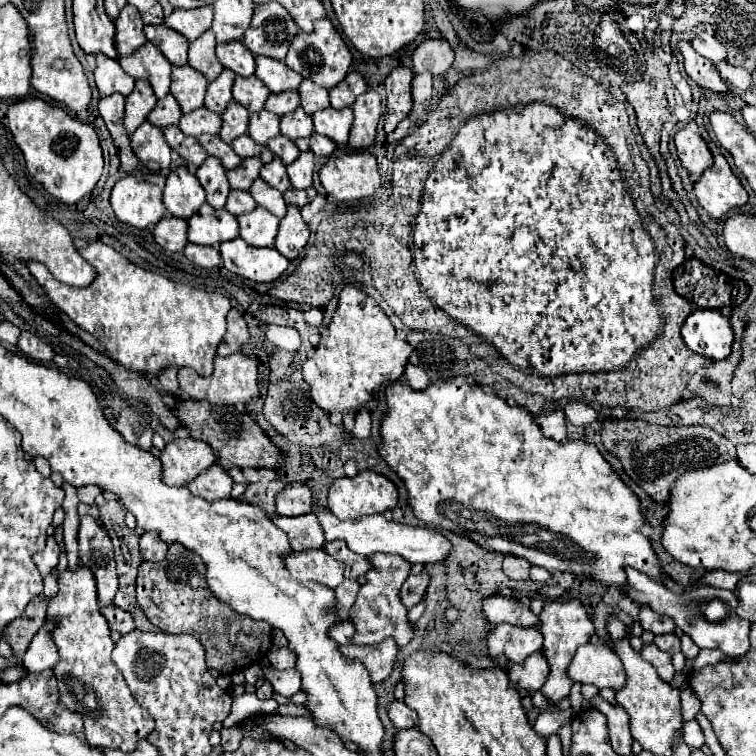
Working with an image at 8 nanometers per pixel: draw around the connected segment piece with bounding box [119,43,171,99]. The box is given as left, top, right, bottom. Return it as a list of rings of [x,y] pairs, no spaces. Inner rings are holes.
[[[145,43],[137,51],[133,51],[127,57],[119,57],[119,63],[125,73],[129,73],[135,79],[145,79],[151,83],[157,99],[165,97],[169,93],[171,83],[171,63],[165,59],[165,55],[153,45]]]

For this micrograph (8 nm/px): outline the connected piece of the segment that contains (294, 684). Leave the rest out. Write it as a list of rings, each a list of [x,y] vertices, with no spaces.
[[[267,669],[263,673],[265,681],[269,681],[275,689],[275,693],[291,697],[301,689],[301,675],[297,673],[297,669],[287,669],[287,671],[279,671],[279,669]]]

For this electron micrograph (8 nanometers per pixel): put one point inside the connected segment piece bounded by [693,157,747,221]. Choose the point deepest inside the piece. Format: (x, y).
(718, 190)

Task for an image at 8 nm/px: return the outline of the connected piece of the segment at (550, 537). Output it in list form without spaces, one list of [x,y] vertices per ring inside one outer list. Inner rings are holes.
[[[453,377],[451,381],[437,381],[427,385],[427,389],[423,391],[415,391],[409,385],[403,383],[393,383],[385,389],[385,397],[387,397],[387,413],[381,421],[381,445],[377,447],[377,451],[381,453],[381,457],[385,459],[385,463],[403,479],[405,489],[409,493],[407,497],[407,505],[413,509],[413,515],[433,527],[441,527],[441,529],[449,529],[457,535],[465,535],[469,539],[473,539],[475,543],[487,543],[493,551],[503,553],[503,555],[517,555],[527,559],[531,565],[539,565],[547,571],[569,571],[575,575],[585,575],[585,577],[593,577],[599,579],[605,585],[613,585],[617,583],[619,587],[625,585],[625,567],[635,567],[643,573],[647,573],[649,577],[661,581],[663,579],[663,569],[659,565],[657,555],[651,549],[651,543],[645,535],[639,533],[639,527],[645,523],[641,511],[639,511],[639,499],[635,497],[635,493],[619,479],[619,475],[613,471],[613,467],[603,459],[603,455],[597,451],[595,445],[585,443],[585,441],[565,441],[565,443],[557,443],[553,439],[547,439],[539,425],[533,421],[533,417],[521,409],[521,407],[511,407],[507,405],[503,399],[499,399],[495,393],[485,393],[479,385],[477,387],[469,387],[465,377]]]

